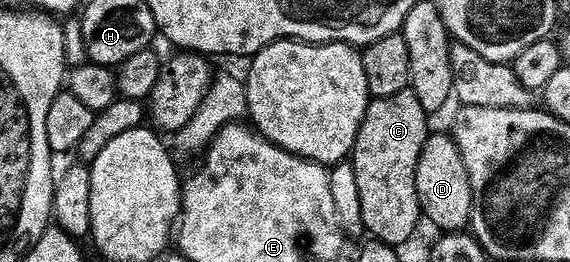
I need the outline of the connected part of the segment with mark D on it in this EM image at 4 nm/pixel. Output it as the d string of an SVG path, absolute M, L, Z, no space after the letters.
M431 134L422 146L420 161L416 165L416 193L421 214L435 222L443 232L461 231L469 224L472 205L470 182L460 149L449 134Z

